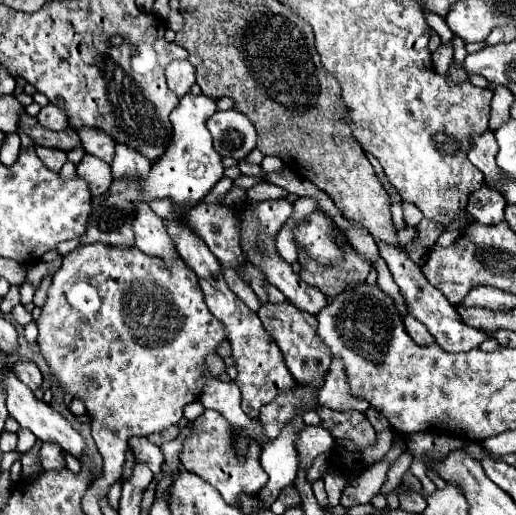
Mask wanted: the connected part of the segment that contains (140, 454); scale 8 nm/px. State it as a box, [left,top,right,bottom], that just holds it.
[128,436,166,476]

